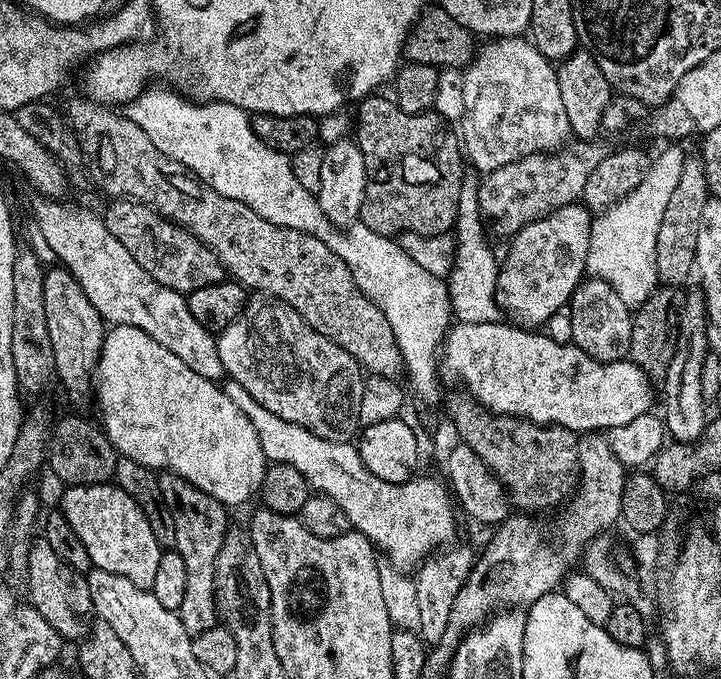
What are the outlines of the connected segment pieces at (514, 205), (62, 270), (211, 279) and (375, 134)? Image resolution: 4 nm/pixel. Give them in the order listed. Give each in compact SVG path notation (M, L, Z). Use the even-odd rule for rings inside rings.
M564 148L561 152L533 150L523 160L487 173L480 184L480 206L486 219L493 220L500 232L515 234L526 225L560 208L579 201L590 174L602 159L596 148Z
M64 266L45 271L45 314L50 344L56 362L57 381L64 383L68 396L76 404L84 404L94 396L94 373L100 362L106 335L106 321L91 304L82 286Z
M116 198L111 203L102 212L106 228L126 246L143 270L162 286L187 294L225 279L226 269L219 257L187 227L173 223L148 202Z
M369 94L359 101L360 120L358 116L358 127L354 132L354 139L360 145L361 152L365 156L365 196L361 202L359 217L364 221L364 224L383 236L399 237L405 233L416 233L420 236L442 236L451 233L452 223L456 220L456 215L460 212L460 191L464 188L464 164L466 168L466 160L462 155L462 144L456 136L451 132L449 121L445 120L436 112L423 112L417 116L411 116L402 111L395 102L395 99L384 96L376 96L380 94Z

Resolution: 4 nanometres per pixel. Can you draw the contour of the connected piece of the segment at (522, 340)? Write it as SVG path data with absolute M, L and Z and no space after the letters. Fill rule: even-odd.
M505 322L488 328L488 336L492 336L492 376L496 376L496 384L504 388L508 400L528 408L528 418L533 421L558 424L577 434L596 434L649 415L650 381L631 359L600 364L571 342L563 344L540 332L523 332Z

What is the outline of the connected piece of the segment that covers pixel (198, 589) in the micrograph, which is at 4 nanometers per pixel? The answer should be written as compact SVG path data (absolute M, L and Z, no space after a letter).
M171 470L165 473L160 476L160 488L164 491L165 500L174 505L172 517L176 527L175 551L179 552L182 562L186 562L186 598L182 598L178 615L188 635L195 638L200 633L217 627L218 624L216 559L229 535L229 509L211 493L204 492L184 477L176 475Z

